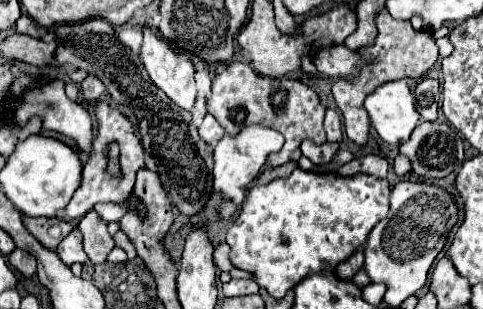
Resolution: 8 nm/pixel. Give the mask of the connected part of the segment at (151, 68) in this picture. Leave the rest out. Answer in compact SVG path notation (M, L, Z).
M143 25L143 45L141 45L139 55L141 55L141 61L143 61L143 65L145 65L145 69L147 69L149 77L151 77L151 81L153 81L173 103L177 103L181 109L191 109L193 103L195 103L197 91L195 91L195 79L193 79L195 69L193 69L193 63L191 63L189 55L175 51L163 37L155 35L149 25Z

